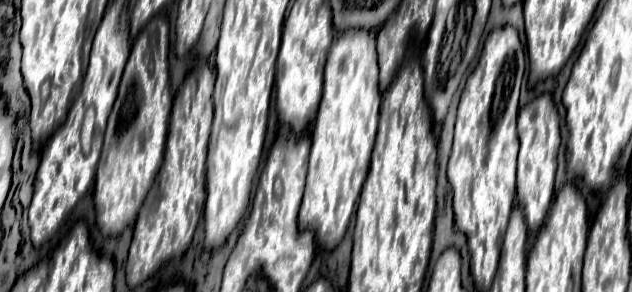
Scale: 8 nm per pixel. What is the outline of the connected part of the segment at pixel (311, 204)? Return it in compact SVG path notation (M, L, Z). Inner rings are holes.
M349 28L333 40L327 54L323 98L311 132L307 184L299 212L299 226L313 230L317 244L327 250L333 250L345 236L369 170L381 102L377 88L375 34L377 30Z

